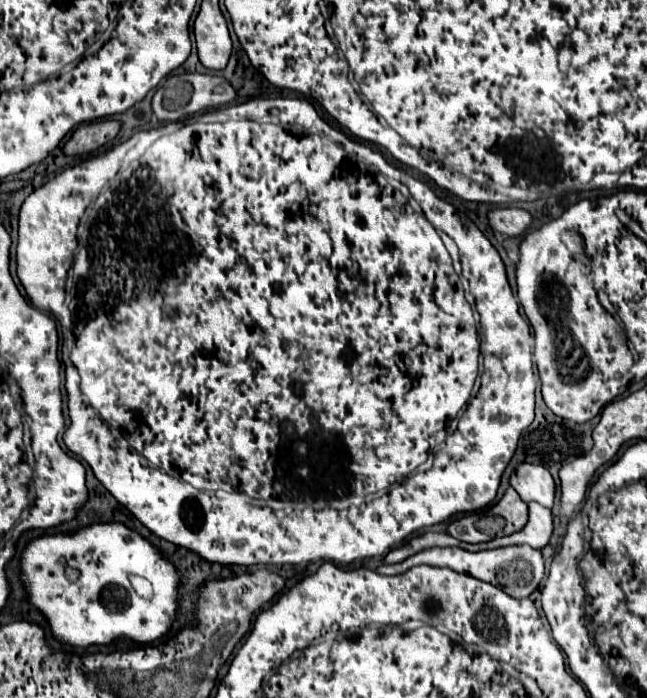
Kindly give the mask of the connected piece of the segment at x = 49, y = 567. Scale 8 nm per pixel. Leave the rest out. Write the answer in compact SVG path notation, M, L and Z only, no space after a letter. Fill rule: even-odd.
M112 522L112 524L92 524L92 526L88 526L88 528L78 530L78 532L72 534L72 536L60 536L60 534L56 534L56 536L36 538L36 540L32 540L32 542L26 546L26 550L22 552L20 570L22 570L22 580L24 580L24 584L26 584L26 590L28 590L28 600L30 600L30 604L36 606L40 612L44 612L44 616L48 618L48 624L50 624L50 628L52 628L52 632L54 632L54 636L56 636L60 642L64 642L64 644L70 644L70 646L102 644L102 646L106 646L106 644L112 644L114 640L118 640L118 638L122 638L122 636L128 638L128 640L132 640L132 642L140 642L140 644L142 644L142 642L154 642L154 640L162 638L162 636L170 630L170 626L172 626L172 622L174 622L174 614L176 614L176 608L178 608L178 582L180 582L178 576L176 576L174 566L172 566L148 540L144 540L140 534L128 530L124 524L118 524L118 522ZM130 574L138 574L138 576L146 578L146 580L152 584L154 596L152 596L150 600L146 600L146 598L142 598L142 596L136 594L136 590L132 588L132 584L130 584L130 580L128 580Z

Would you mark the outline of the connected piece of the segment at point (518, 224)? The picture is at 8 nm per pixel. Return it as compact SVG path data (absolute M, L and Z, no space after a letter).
M496 208L488 212L488 224L494 232L506 236L518 236L530 226L532 218L526 210L520 208Z

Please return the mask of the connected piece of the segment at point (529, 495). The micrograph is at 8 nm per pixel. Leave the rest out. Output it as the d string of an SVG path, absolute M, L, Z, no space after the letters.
M520 464L510 476L510 486L520 494L524 502L540 502L546 508L554 504L554 480L552 474L538 464Z

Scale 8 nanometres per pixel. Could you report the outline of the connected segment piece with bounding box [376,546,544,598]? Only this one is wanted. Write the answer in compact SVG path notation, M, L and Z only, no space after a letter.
M506 546L506 548L496 548L496 550L484 550L484 552L468 552L468 550L460 550L460 548L432 548L432 550L422 550L400 564L390 564L390 566L382 564L376 568L376 572L384 574L384 576L394 576L394 574L404 574L406 570L420 566L420 564L446 566L454 572L470 574L482 582L488 582L488 584L500 588L502 592L510 594L512 598L528 598L536 590L536 586L540 584L540 580L544 576L542 554L540 554L540 550L534 550L530 546Z

